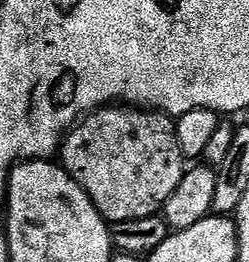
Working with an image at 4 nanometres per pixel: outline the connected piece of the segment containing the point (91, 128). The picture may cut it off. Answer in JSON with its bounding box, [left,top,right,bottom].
[62,105,186,225]

